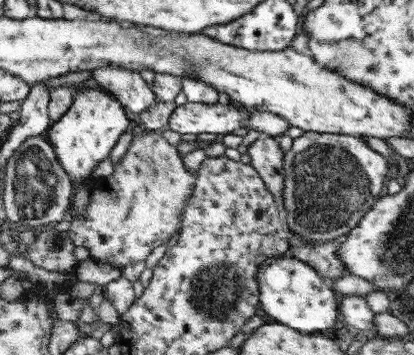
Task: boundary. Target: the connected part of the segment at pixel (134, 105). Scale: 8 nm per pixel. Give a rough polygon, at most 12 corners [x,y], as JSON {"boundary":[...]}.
{"boundary":[[124,67],[90,71],[98,85],[140,115],[159,103],[151,84]]}

